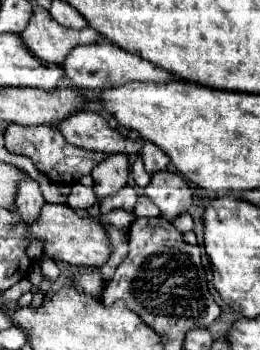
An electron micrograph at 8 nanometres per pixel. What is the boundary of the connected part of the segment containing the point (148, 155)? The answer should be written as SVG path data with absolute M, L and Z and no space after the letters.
M144 142L144 148L142 148L142 158L144 158L144 164L146 164L146 170L148 174L154 174L158 170L164 170L168 168L168 162L170 158L152 142Z

